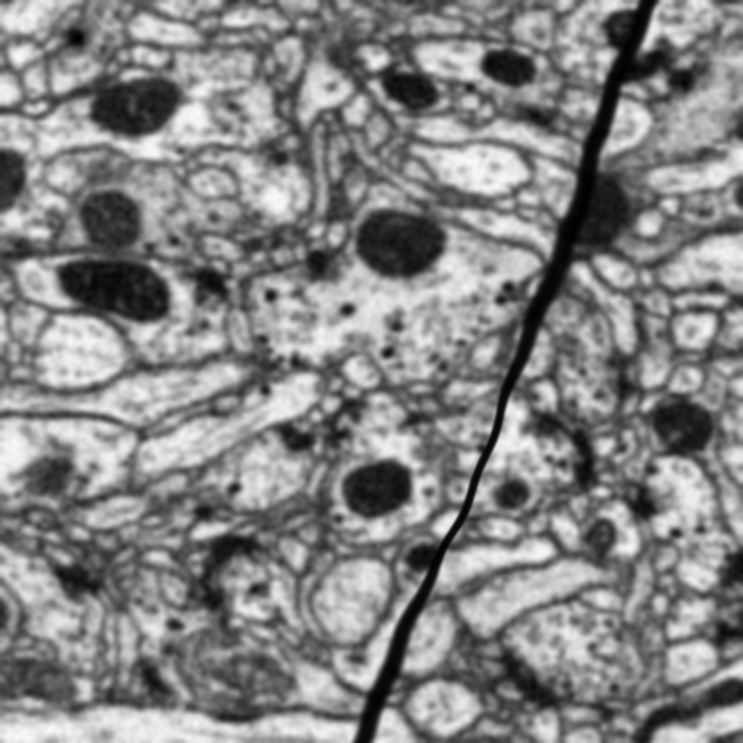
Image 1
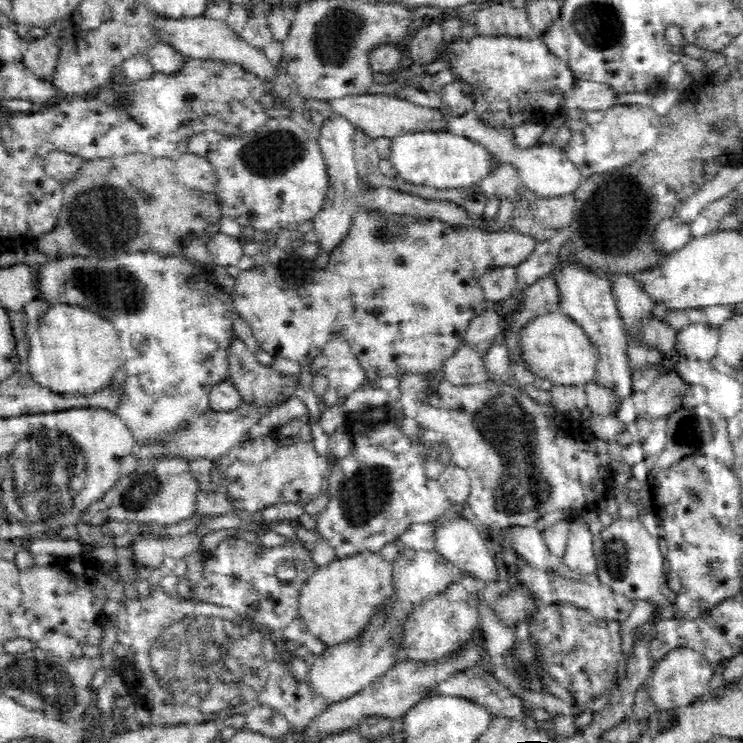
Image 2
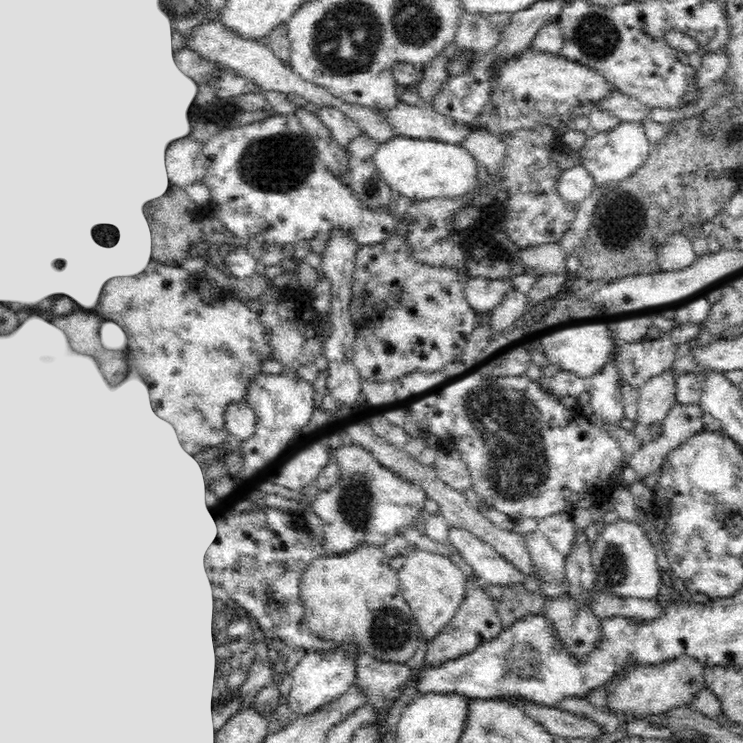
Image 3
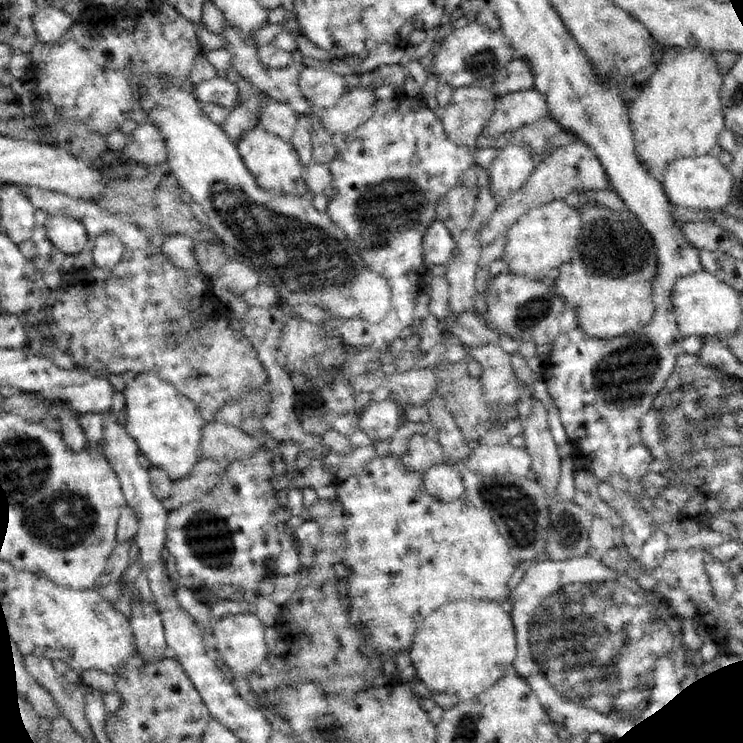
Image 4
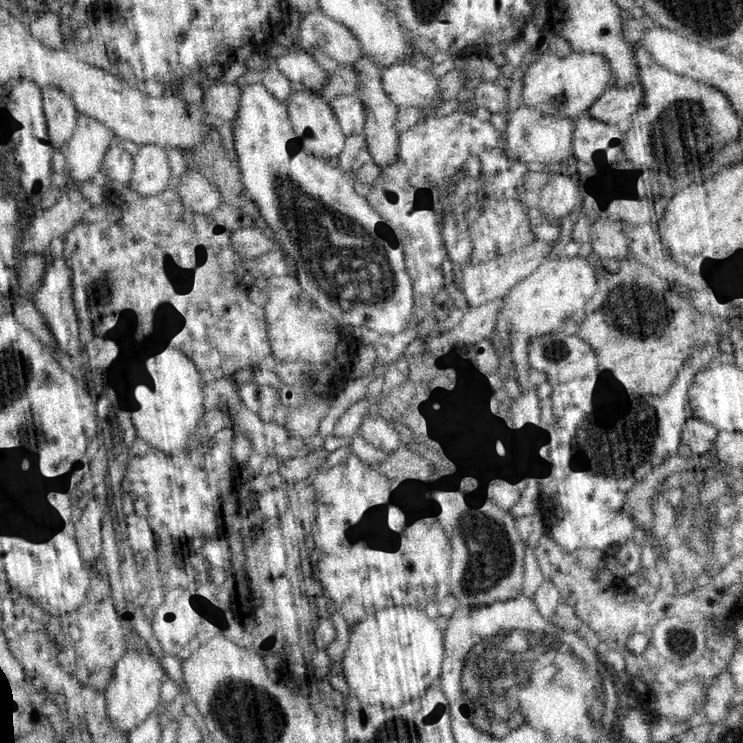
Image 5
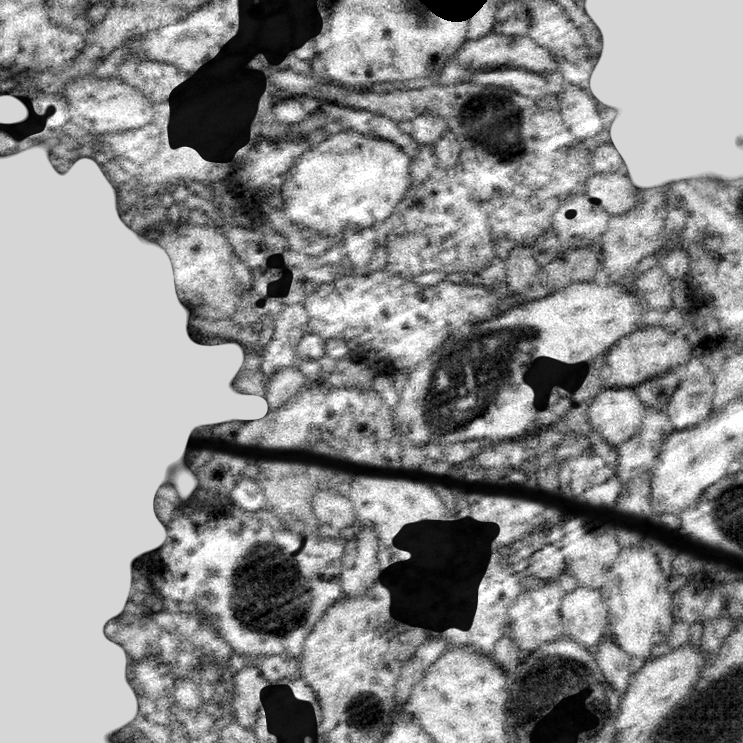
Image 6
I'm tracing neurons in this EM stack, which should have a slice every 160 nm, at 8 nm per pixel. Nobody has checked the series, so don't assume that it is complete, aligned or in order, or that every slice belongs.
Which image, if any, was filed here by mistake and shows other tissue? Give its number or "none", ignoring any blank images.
none

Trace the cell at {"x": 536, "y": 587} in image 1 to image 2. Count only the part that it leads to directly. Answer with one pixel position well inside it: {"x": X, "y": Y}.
{"x": 515, "y": 609}

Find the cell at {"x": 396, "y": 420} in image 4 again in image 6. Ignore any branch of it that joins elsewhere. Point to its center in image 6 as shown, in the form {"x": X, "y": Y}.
{"x": 286, "y": 384}

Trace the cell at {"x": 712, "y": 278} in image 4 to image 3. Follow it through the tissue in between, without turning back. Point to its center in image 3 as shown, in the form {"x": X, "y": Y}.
{"x": 322, "y": 677}

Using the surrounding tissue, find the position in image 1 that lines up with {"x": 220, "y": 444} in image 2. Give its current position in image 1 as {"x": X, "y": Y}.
{"x": 228, "y": 447}

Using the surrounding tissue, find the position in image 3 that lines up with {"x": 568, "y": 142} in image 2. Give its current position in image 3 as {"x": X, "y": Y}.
{"x": 573, "y": 153}

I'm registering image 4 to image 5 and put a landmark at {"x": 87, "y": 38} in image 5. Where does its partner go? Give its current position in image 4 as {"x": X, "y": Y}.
{"x": 15, "y": 116}

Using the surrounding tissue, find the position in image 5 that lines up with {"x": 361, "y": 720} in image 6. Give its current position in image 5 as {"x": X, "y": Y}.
{"x": 727, "y": 335}

